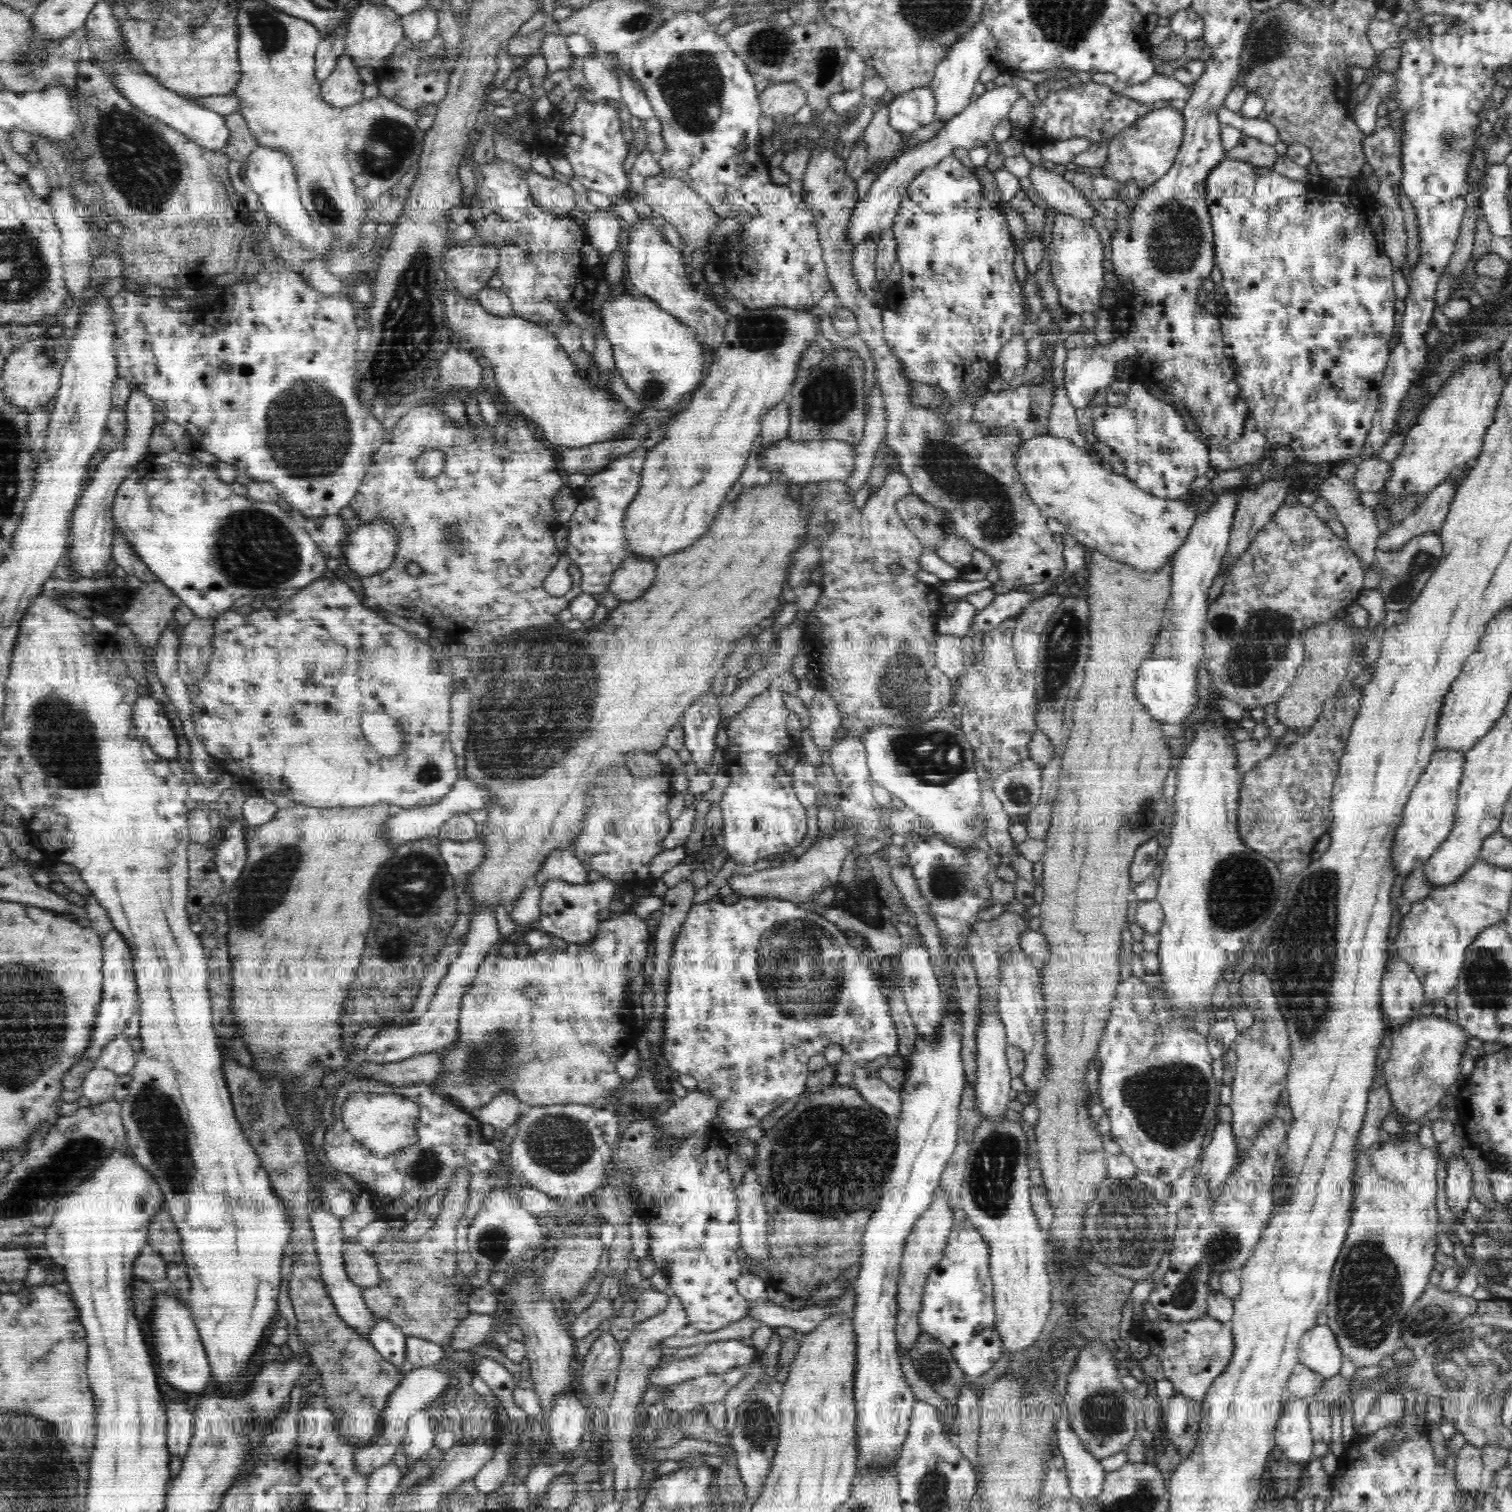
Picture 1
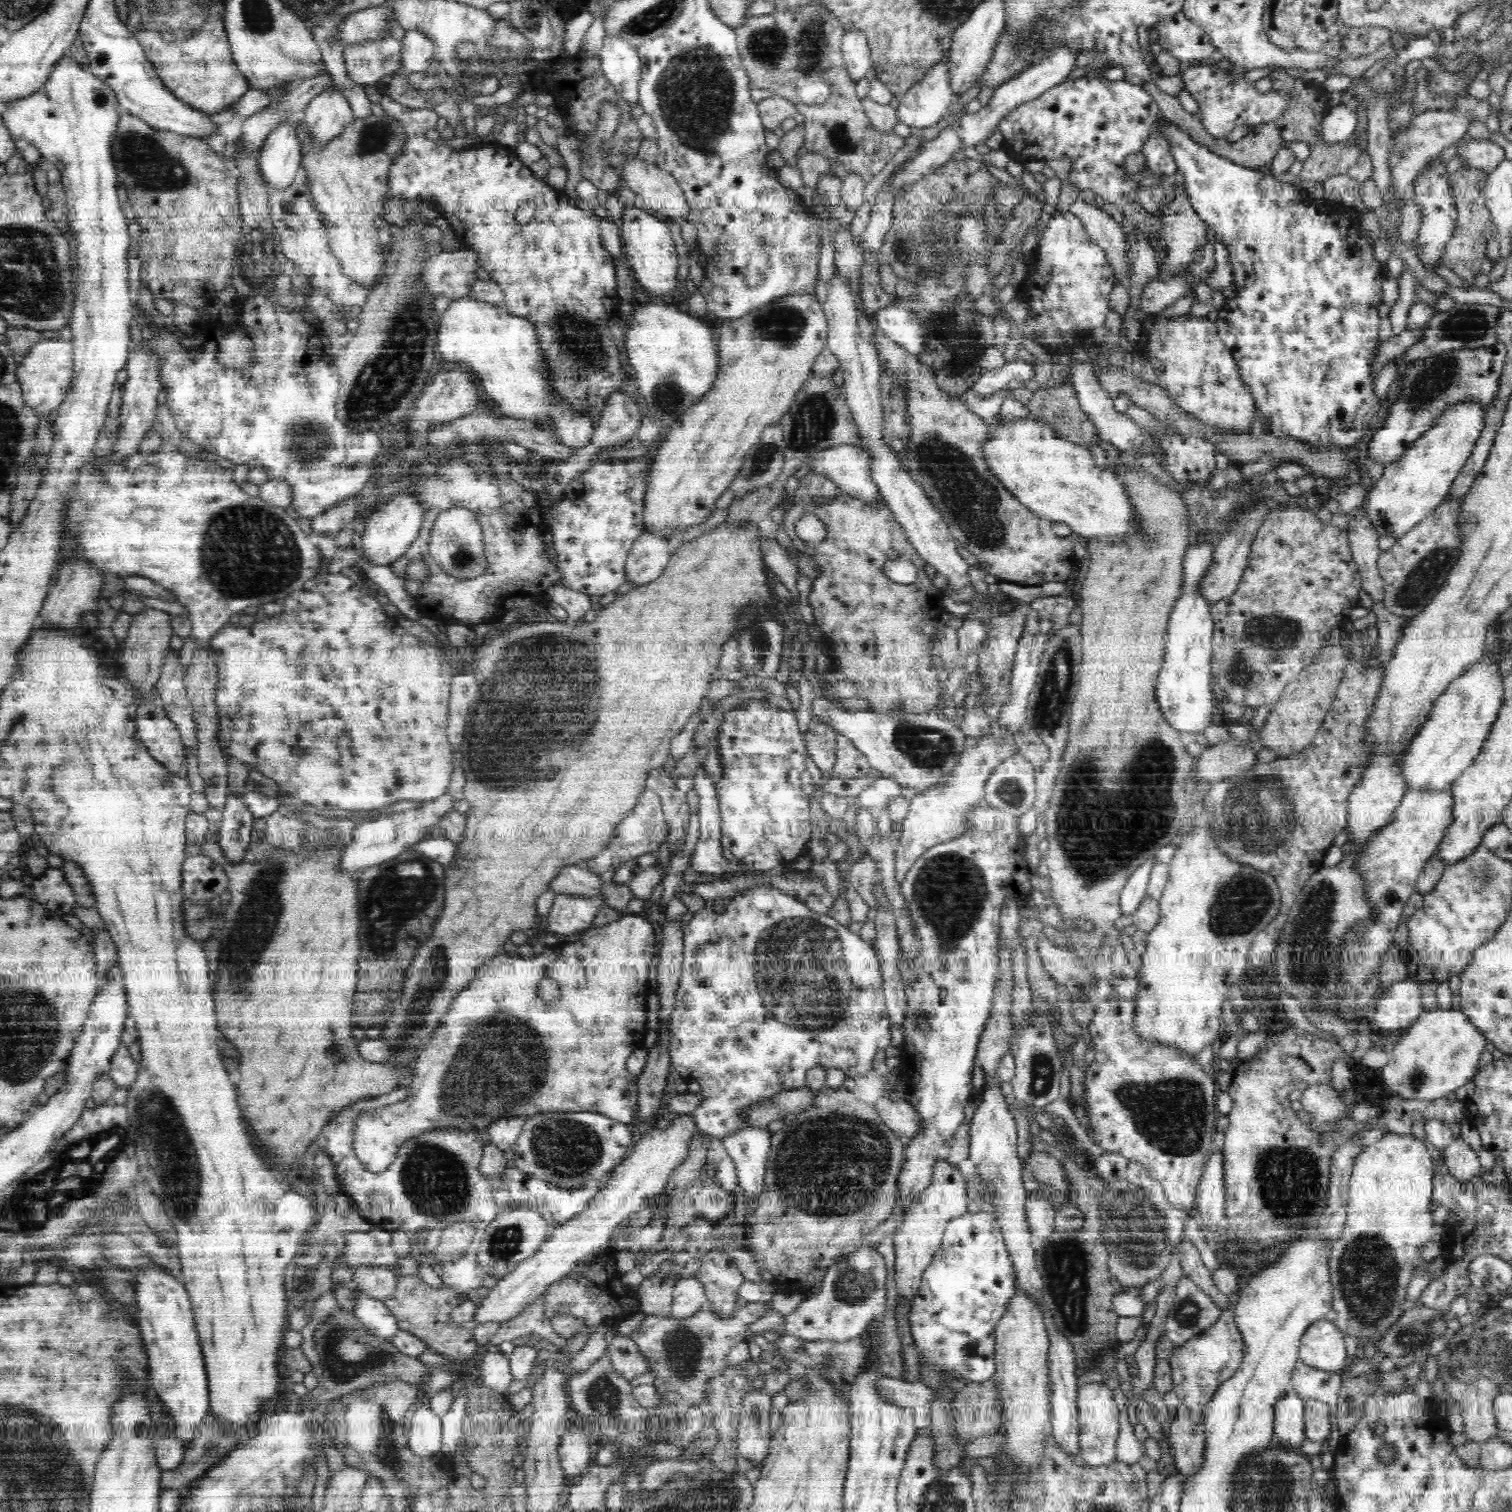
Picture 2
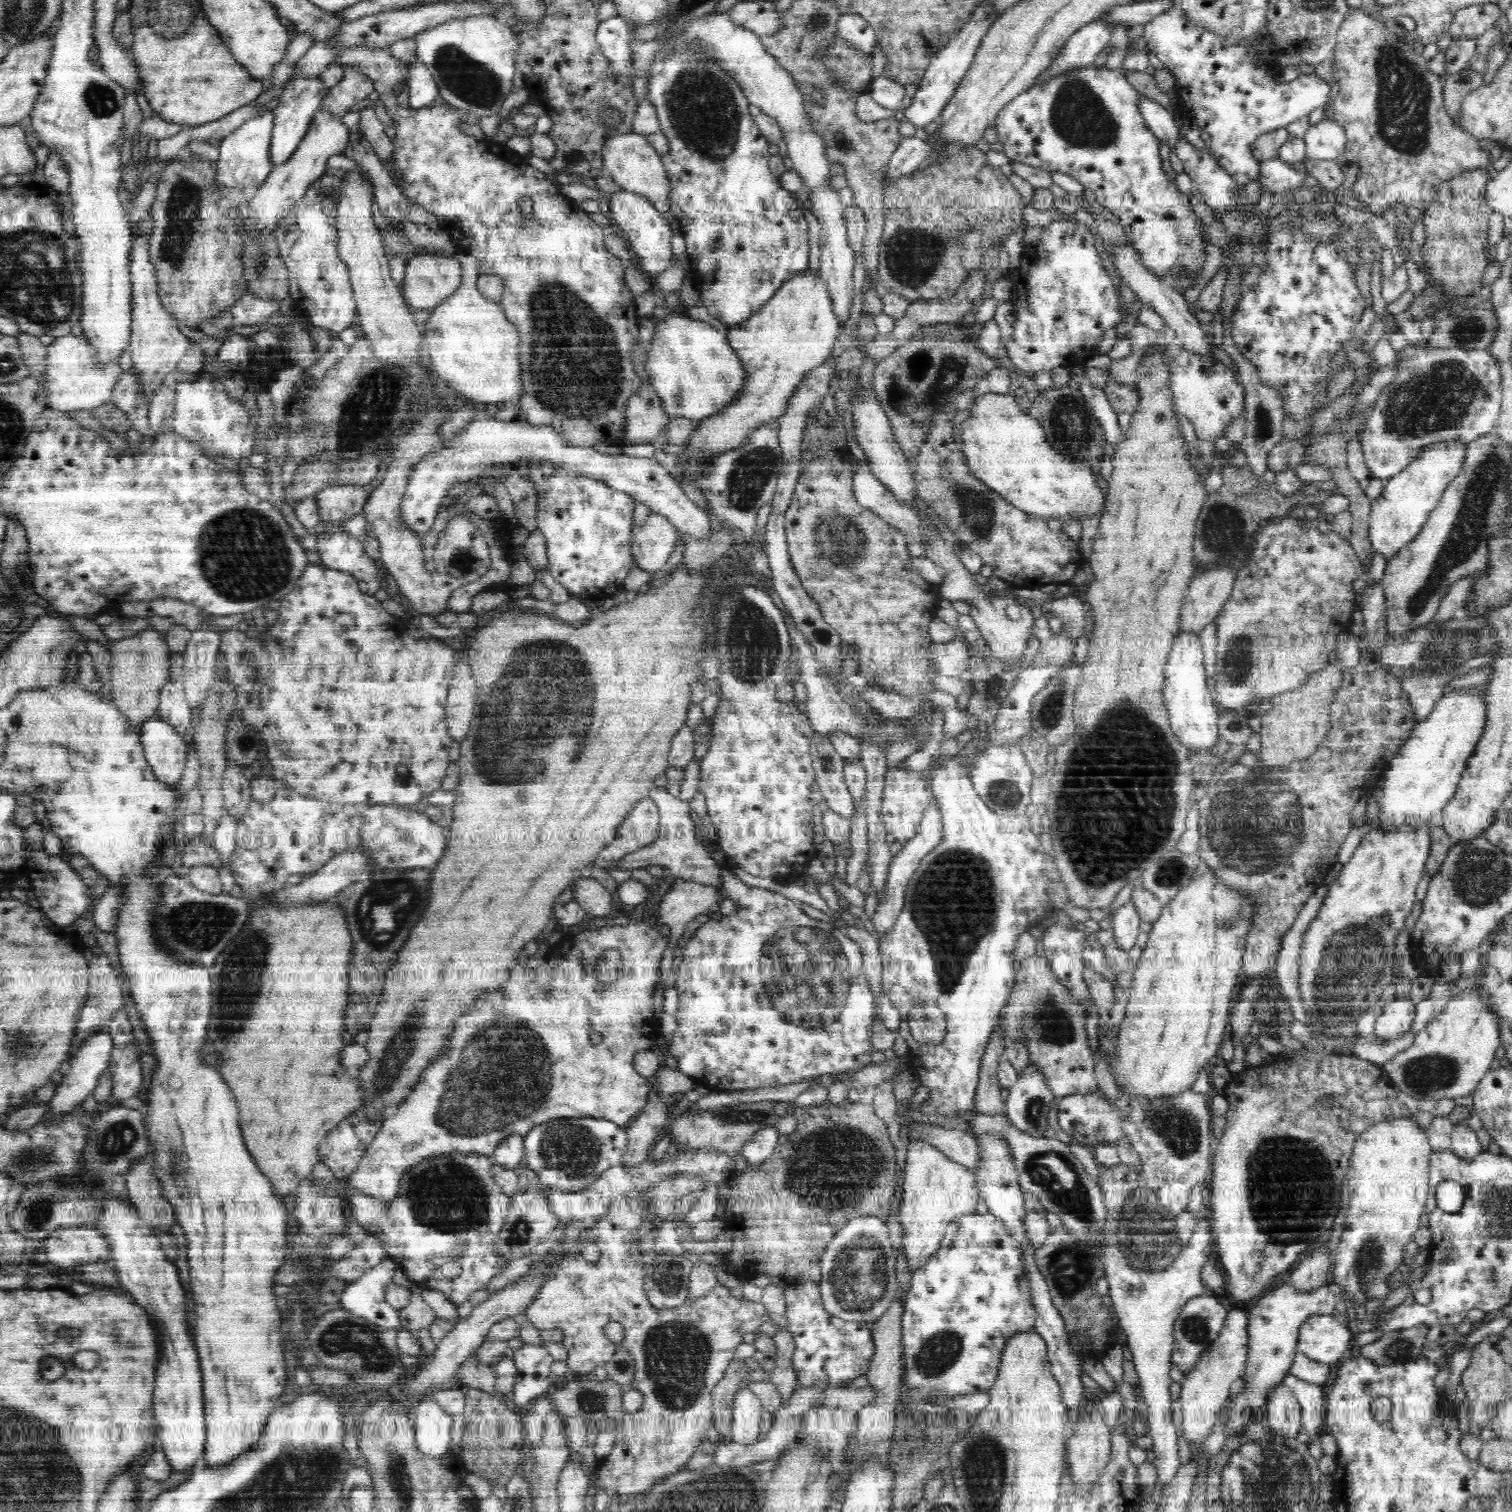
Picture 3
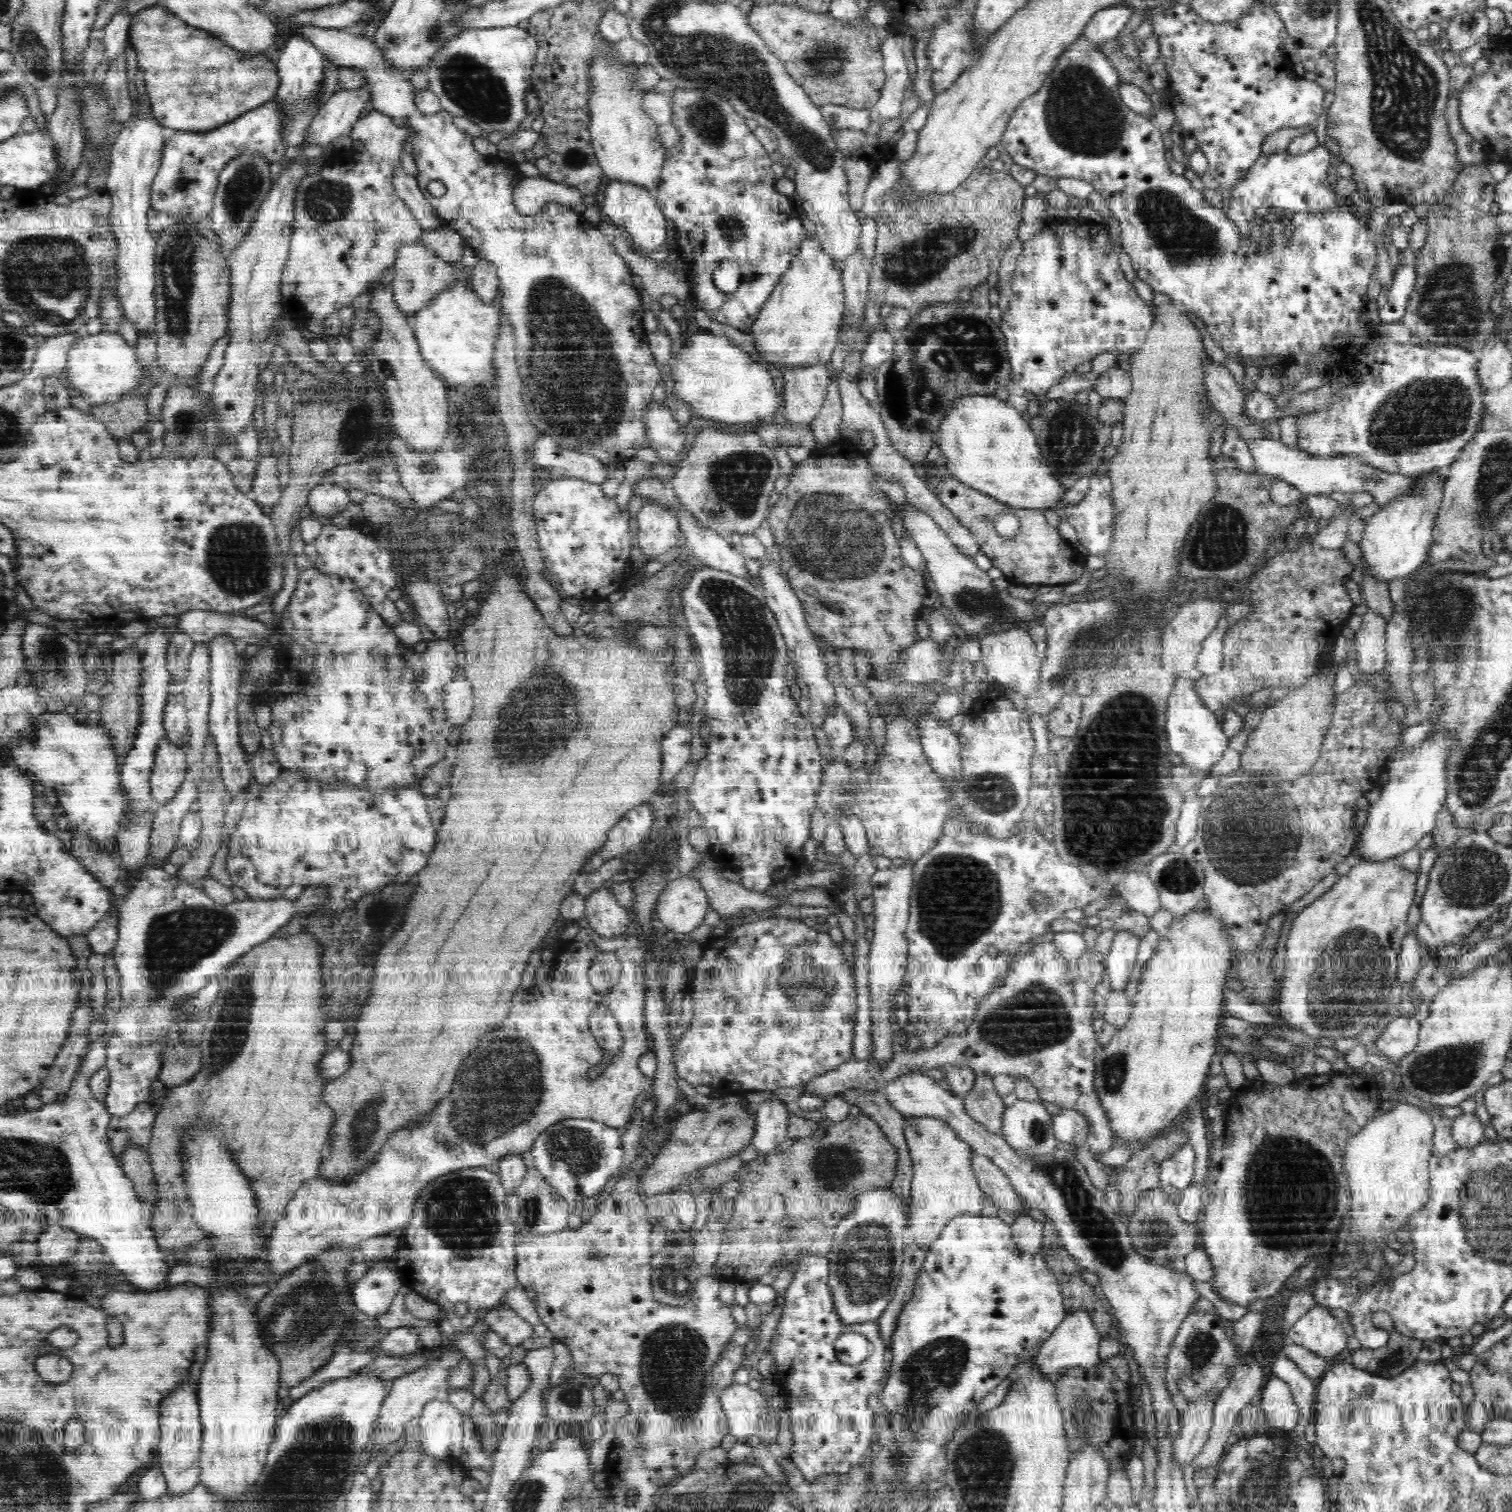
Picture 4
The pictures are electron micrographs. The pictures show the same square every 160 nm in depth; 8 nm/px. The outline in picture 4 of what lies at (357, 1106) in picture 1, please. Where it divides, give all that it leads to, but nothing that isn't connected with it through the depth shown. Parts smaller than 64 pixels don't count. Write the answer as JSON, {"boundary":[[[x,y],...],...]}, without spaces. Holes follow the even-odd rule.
{"boundary":[[[587,927],[577,929],[576,933],[572,935],[572,940],[570,940],[569,943],[570,946],[568,946],[568,948],[566,948],[566,950],[564,950],[564,952],[562,952],[558,957],[556,968],[552,968],[552,970],[550,970],[548,982],[545,985],[535,985],[530,988],[530,990],[518,990],[518,992],[516,992],[516,996],[512,998],[510,1014],[508,1014],[508,1018],[500,1024],[500,1030],[496,1030],[496,1032],[492,1032],[492,1034],[482,1036],[482,1040],[477,1040],[477,1044],[480,1044],[480,1046],[476,1045],[472,1048],[474,1052],[464,1060],[464,1064],[462,1064],[460,1072],[456,1074],[456,1080],[454,1080],[452,1092],[442,1100],[442,1104],[438,1106],[438,1110],[432,1114],[432,1118],[430,1118],[430,1120],[420,1122],[420,1126],[416,1126],[416,1128],[412,1128],[412,1130],[406,1130],[406,1132],[398,1132],[398,1134],[394,1134],[394,1136],[388,1140],[388,1144],[382,1148],[382,1152],[378,1154],[376,1162],[374,1162],[374,1164],[372,1164],[364,1174],[360,1174],[354,1182],[344,1184],[344,1182],[328,1181],[328,1179],[322,1180],[322,1178],[318,1177],[302,1184],[301,1188],[292,1198],[292,1201],[290,1201],[286,1206],[283,1216],[274,1223],[273,1227],[271,1227],[272,1232],[269,1232],[267,1248],[268,1256],[264,1256],[264,1258],[266,1258],[264,1262],[270,1266],[270,1280],[278,1282],[280,1278],[285,1277],[284,1274],[287,1274],[288,1271],[292,1271],[306,1262],[312,1262],[312,1258],[314,1258],[314,1256],[319,1256],[324,1252],[328,1252],[328,1250],[350,1250],[351,1252],[355,1252],[356,1246],[364,1240],[375,1238],[376,1236],[381,1236],[383,1234],[389,1234],[391,1231],[395,1231],[397,1229],[404,1230],[405,1226],[409,1224],[408,1220],[412,1220],[412,1200],[416,1200],[416,1192],[424,1190],[424,1188],[426,1188],[429,1182],[434,1180],[434,1178],[440,1177],[442,1174],[452,1173],[454,1170],[479,1168],[479,1166],[490,1168],[492,1165],[499,1164],[504,1159],[504,1156],[508,1156],[508,1154],[522,1154],[523,1152],[526,1152],[526,1150],[530,1149],[533,1141],[536,1140],[536,1138],[540,1136],[546,1128],[552,1126],[552,1124],[559,1120],[580,1119],[584,1116],[584,1119],[590,1118],[592,1120],[600,1121],[612,1128],[618,1128],[625,1124],[628,1125],[632,1112],[634,1112],[636,1098],[638,1098],[642,1092],[652,1091],[653,1088],[653,1079],[642,1073],[640,1067],[638,1067],[639,1056],[646,1055],[651,1051],[651,1039],[650,1035],[648,1035],[648,1032],[646,1031],[646,1023],[644,1023],[646,1022],[646,1007],[644,1006],[646,1006],[648,992],[650,992],[650,989],[648,989],[648,982],[646,980],[646,942],[644,940],[640,940],[638,937],[636,938],[633,935],[626,935],[625,933],[620,933],[616,937],[600,936],[590,927]],[[602,952],[613,952],[618,957],[620,965],[622,965],[622,972],[618,982],[612,988],[609,988],[604,993],[599,993],[591,985],[588,971],[591,963],[593,962],[592,960],[594,960],[594,956],[596,956],[597,953]],[[600,1007],[606,1007],[612,1013],[612,1016],[614,1016],[614,1018],[619,1022],[619,1027],[622,1031],[622,1038],[624,1039],[622,1039],[620,1052],[609,1060],[606,1065],[606,1070],[604,1070],[598,1078],[594,1078],[594,1080],[590,1082],[589,1078],[586,1078],[588,1070],[598,1066],[598,1064],[602,1064],[602,1060],[604,1060],[604,1049],[600,1048],[600,1043],[598,1043],[598,1040],[595,1039],[592,1031],[588,1028],[588,1018],[590,1018],[590,1015],[594,1010]]]}

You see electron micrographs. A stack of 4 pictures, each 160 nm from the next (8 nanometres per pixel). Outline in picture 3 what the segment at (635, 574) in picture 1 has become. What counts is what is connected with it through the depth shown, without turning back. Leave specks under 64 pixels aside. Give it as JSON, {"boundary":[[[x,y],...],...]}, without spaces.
{"boundary":[[[651,513],[644,524],[632,532],[634,558],[642,570],[656,572],[667,568],[668,558],[674,552],[680,533],[665,517]]]}

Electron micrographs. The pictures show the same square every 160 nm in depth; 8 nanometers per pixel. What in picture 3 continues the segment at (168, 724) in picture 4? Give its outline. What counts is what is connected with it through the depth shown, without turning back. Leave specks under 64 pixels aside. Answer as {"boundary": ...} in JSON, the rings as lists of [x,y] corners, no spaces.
{"boundary":[[[168,682],[159,693],[159,708],[157,716],[163,718],[168,724],[175,726],[176,733],[182,737],[194,728],[194,714],[184,693],[184,684]]]}

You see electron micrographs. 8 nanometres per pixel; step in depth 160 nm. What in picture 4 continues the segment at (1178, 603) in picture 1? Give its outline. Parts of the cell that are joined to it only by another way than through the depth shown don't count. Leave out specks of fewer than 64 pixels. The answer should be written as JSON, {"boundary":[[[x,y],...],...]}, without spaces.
{"boundary":[[[1188,676],[1174,677],[1173,688],[1170,690],[1167,703],[1167,723],[1165,724],[1168,747],[1174,755],[1179,756],[1179,763],[1192,771],[1198,769],[1206,776],[1220,761],[1229,748],[1229,739],[1224,735],[1218,714],[1204,705],[1200,698],[1197,685]]]}

